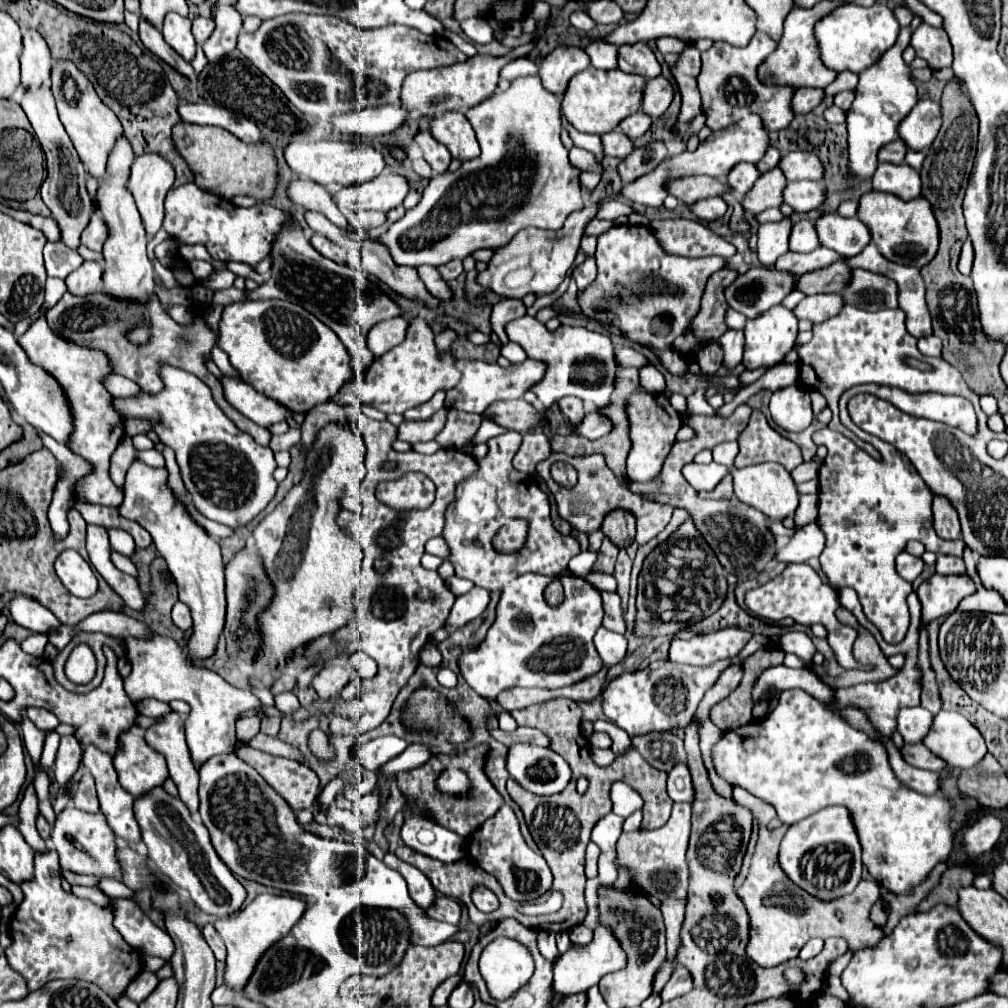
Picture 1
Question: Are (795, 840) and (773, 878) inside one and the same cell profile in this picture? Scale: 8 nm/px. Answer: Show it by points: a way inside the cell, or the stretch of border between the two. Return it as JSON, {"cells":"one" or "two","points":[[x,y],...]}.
{"cells":"two","points":[[789,825],[789,829],[780,843],[779,862],[784,873],[787,873],[787,876],[796,885],[800,886],[800,889],[810,894]]}

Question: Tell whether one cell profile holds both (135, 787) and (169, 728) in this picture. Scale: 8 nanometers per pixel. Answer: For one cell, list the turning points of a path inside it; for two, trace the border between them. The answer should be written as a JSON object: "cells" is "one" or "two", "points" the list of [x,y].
{"cells":"two","points":[[143,731],[147,744],[155,752],[159,752],[159,754],[165,757],[170,777]]}

